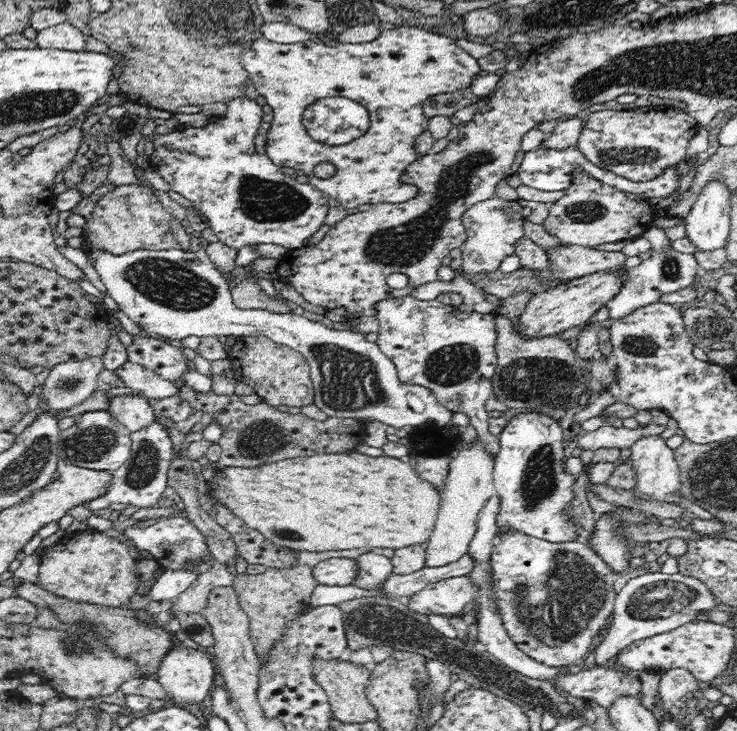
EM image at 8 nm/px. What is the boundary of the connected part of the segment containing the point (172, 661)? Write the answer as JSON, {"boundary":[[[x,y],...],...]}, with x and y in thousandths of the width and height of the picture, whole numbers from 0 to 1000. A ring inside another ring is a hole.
{"boundary":[[[236,882],[218,904],[212,921],[213,932],[220,937],[223,949],[228,951],[228,958],[240,966],[265,970],[282,952],[282,947],[288,941],[293,919],[286,902],[269,888],[247,882],[239,886]]]}

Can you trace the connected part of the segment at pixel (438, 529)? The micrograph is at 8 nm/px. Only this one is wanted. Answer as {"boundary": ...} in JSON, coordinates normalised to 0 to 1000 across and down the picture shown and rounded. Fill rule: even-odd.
{"boundary":[[[612,585],[611,591],[605,588],[593,588],[588,596],[577,599],[571,596],[570,588],[566,594],[564,605],[571,606],[570,617],[562,622],[583,621],[589,624],[607,622],[613,625],[609,635],[608,653],[605,653],[602,668],[600,668],[600,684],[597,684],[597,700],[593,703],[590,722],[579,740],[577,759],[578,777],[594,777],[602,772],[611,772],[624,766],[634,759],[638,741],[647,728],[647,706],[659,685],[673,677],[669,661],[670,629],[668,621],[658,616],[658,609],[649,599],[640,606],[626,605],[626,599]],[[573,607],[578,607],[578,617],[573,617]],[[620,610],[626,613],[624,617]]]}

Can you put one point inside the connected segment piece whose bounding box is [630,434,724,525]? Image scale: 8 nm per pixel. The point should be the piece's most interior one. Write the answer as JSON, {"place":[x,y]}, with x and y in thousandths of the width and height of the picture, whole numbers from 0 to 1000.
{"place":[891,653]}

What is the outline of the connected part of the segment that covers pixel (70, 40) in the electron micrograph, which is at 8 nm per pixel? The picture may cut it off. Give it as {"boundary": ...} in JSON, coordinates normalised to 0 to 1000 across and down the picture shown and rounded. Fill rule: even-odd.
{"boundary":[[[84,30],[68,38],[50,42],[49,62],[54,67],[73,66],[77,68],[117,70],[117,47],[94,30]]]}

